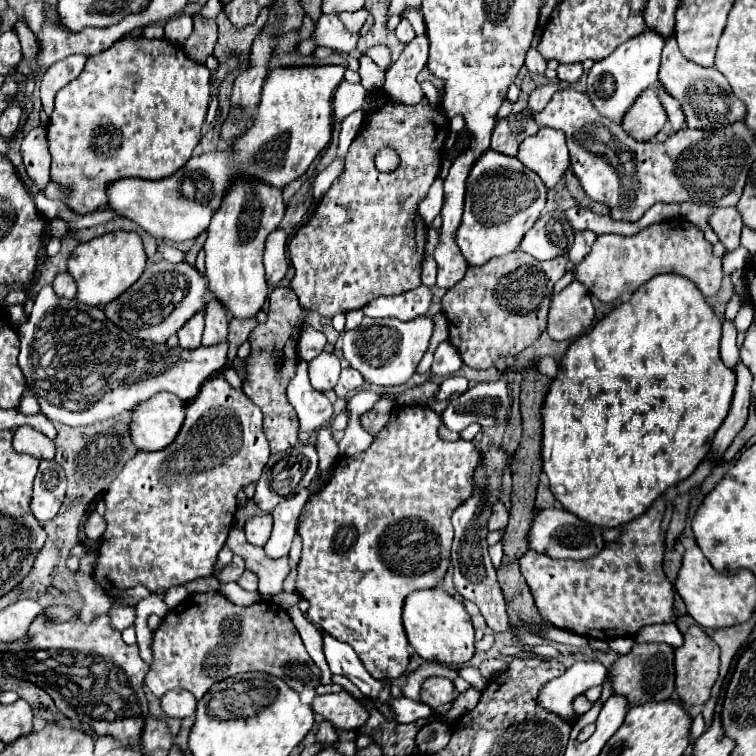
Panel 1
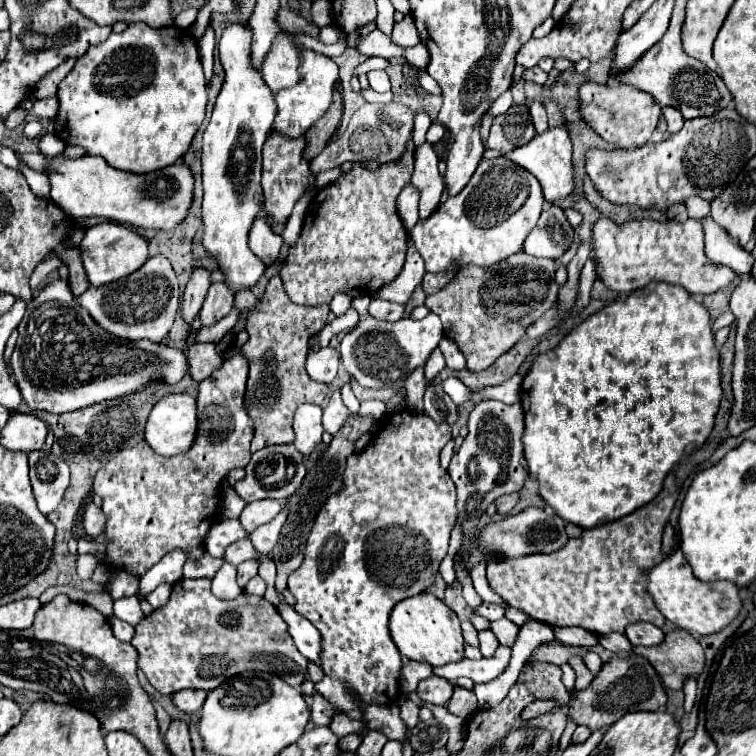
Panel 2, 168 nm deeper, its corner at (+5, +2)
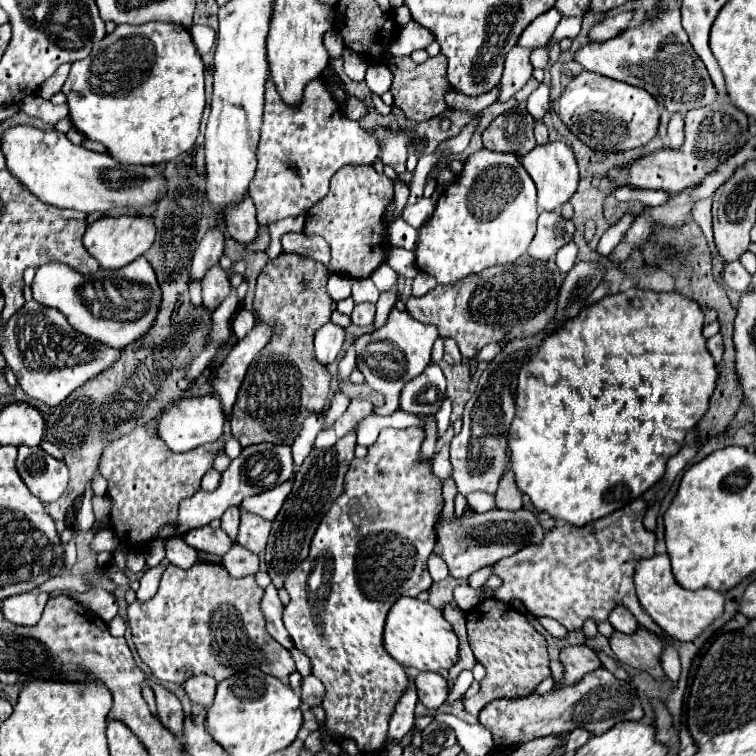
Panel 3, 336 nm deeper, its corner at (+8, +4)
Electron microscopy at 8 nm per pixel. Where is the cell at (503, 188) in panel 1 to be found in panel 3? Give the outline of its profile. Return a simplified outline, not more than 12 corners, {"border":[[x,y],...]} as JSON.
{"border":[[482,148],[418,230],[440,284],[518,260],[536,234],[520,158]]}

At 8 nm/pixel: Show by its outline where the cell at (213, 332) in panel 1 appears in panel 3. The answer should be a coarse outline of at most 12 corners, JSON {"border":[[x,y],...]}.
{"border":[[212,266],[202,278],[204,306],[214,308],[228,296],[228,272]]}

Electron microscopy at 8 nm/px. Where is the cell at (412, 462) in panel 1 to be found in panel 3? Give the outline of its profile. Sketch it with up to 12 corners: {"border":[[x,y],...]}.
{"border":[[420,428],[354,458],[282,620],[336,744],[382,752],[384,650],[432,584],[442,484]]}

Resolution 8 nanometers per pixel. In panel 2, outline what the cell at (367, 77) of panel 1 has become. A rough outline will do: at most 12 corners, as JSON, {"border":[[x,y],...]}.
{"border":[[385,70],[367,72],[369,86],[375,92],[391,90]]}

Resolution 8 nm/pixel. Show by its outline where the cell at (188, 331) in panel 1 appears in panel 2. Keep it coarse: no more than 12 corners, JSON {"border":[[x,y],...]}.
{"border":[[197,268],[183,292],[181,316],[191,326],[209,290],[209,272]]}

